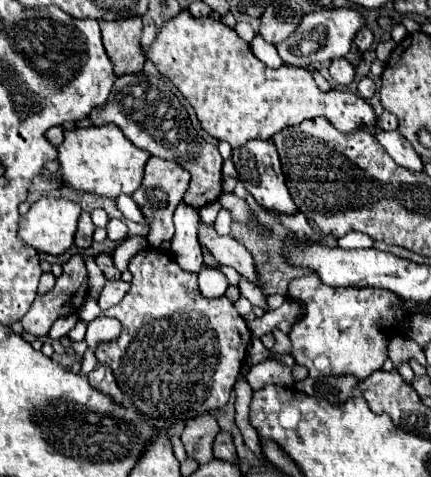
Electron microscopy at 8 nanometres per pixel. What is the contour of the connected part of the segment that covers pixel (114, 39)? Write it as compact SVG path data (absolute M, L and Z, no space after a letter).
M132 16L116 22L100 22L104 48L114 64L114 74L136 74L142 70L146 56L140 48L142 22L140 16Z

